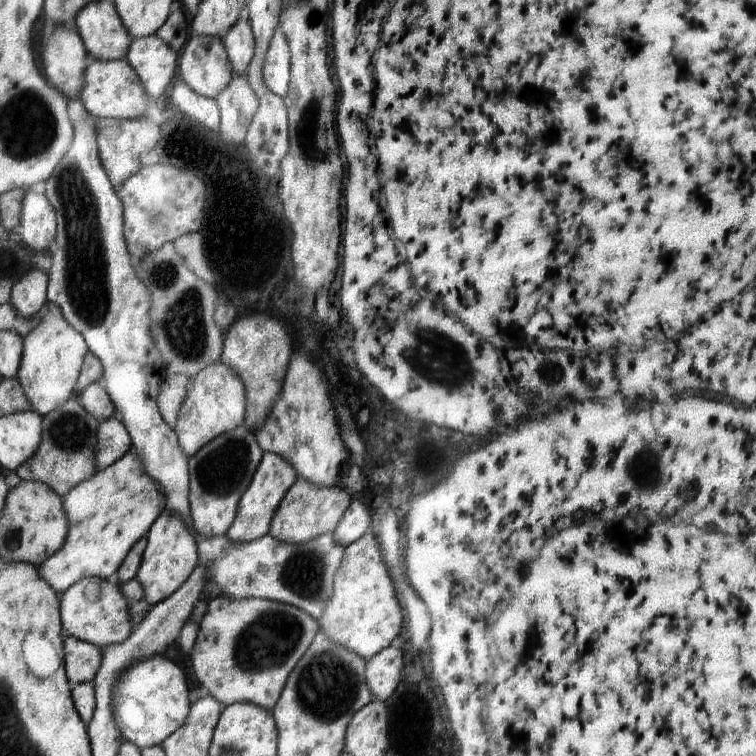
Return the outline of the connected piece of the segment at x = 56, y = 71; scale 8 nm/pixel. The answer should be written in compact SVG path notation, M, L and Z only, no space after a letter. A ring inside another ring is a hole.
M67 21L64 25L51 27L47 22L37 24L40 54L44 65L46 80L54 85L66 98L67 102L79 99L82 87L85 85L85 70L90 56L84 46L83 40L74 21ZM44 34L44 38L40 38Z

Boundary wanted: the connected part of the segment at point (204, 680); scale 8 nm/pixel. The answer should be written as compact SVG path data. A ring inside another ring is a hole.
M228 595L210 599L198 625L197 639L192 645L190 656L201 686L222 708L232 703L254 703L267 711L275 707L290 672L321 628L317 620L294 605L254 597L235 599Z

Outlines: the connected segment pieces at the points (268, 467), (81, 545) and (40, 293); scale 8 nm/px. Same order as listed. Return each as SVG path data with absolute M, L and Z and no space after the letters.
M264 452L250 486L240 497L237 517L226 531L225 536L236 545L242 545L268 535L272 517L275 515L278 505L297 478L298 474L289 462L278 454Z
M133 451L126 453L108 468L96 471L90 478L85 478L63 496L62 500L69 520L65 543L54 556L38 566L39 575L59 594L66 592L70 586L84 577L114 579L134 543L147 536L150 527L166 506L166 497L160 485L145 471L140 457Z
M37 266L20 277L12 290L10 302L24 318L34 317L48 303L47 274Z

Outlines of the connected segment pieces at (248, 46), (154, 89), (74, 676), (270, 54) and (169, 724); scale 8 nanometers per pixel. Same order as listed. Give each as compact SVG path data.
M246 15L240 17L229 28L222 36L222 41L234 74L246 73L255 51L253 30Z
M155 34L132 38L125 58L152 100L162 98L166 86L176 74L176 53Z
M70 635L64 637L63 650L65 671L70 685L92 681L98 672L103 650Z
M276 27L263 62L262 74L268 89L284 98L289 91L291 52L285 34Z
M158 655L136 663L121 675L116 684L113 717L124 740L141 749L161 746L184 724L191 707L189 690L184 673L173 661Z

